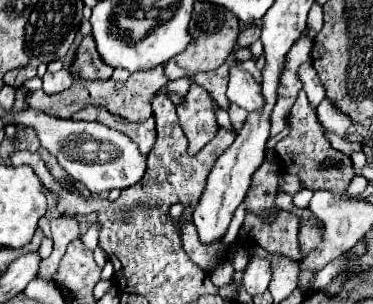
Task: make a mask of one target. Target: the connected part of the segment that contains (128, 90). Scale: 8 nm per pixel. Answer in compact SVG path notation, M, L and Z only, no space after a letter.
M159 65L157 69L151 69L151 71L137 71L137 73L131 73L129 79L125 81L117 81L117 79L83 79L83 77L73 77L73 85L61 93L55 93L55 95L47 95L45 91L31 91L27 101L29 101L29 107L33 109L43 109L45 113L49 115L57 115L57 117L73 117L75 111L81 111L83 107L87 107L89 103L97 105L97 107L103 107L107 109L109 113L115 113L119 117L123 117L125 121L133 121L133 123L139 123L139 121L147 121L151 115L153 115L153 109L151 109L151 101L153 97L157 95L157 91L161 91L161 87L165 87L169 83L167 75L165 75L165 67Z

